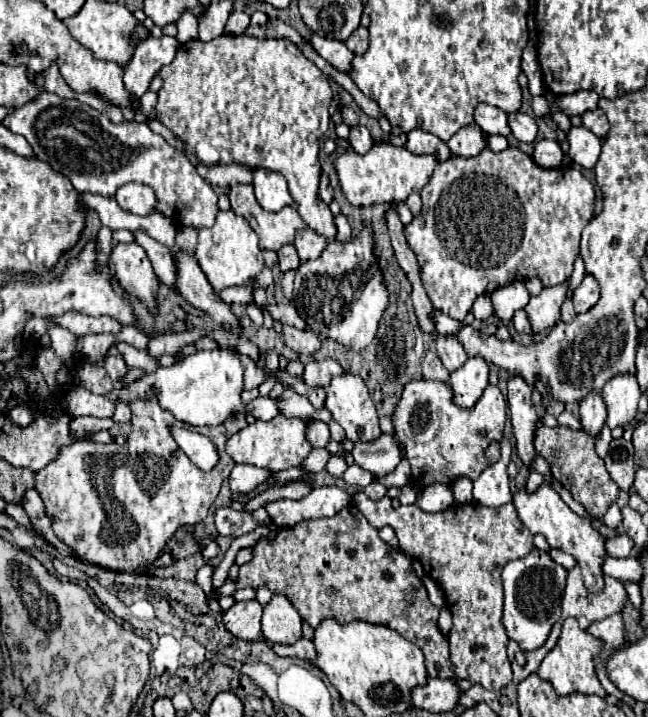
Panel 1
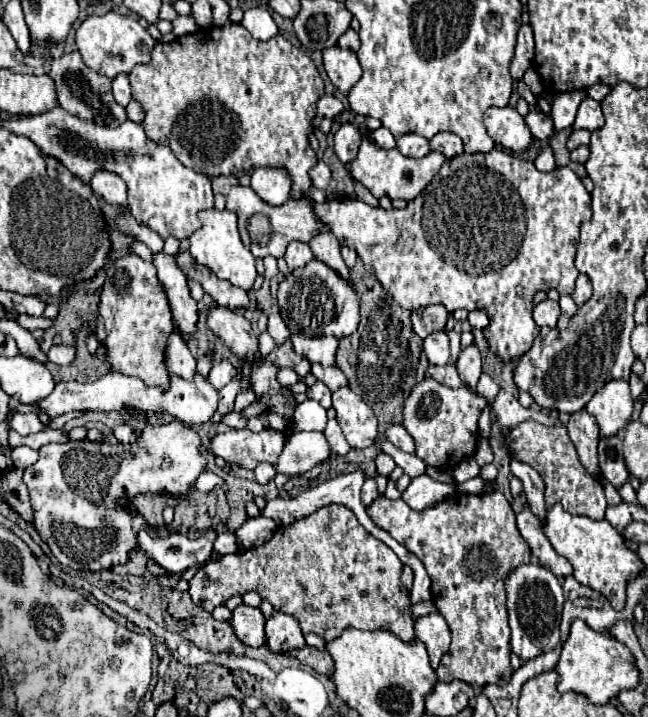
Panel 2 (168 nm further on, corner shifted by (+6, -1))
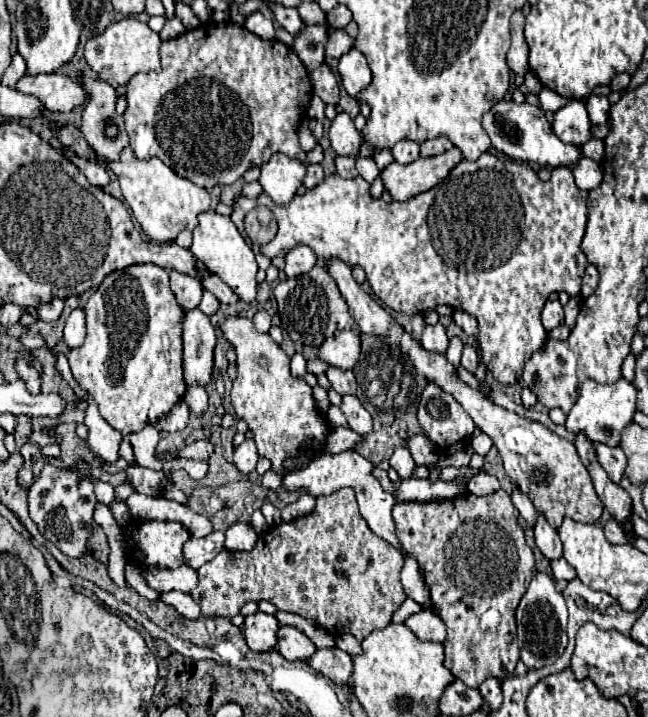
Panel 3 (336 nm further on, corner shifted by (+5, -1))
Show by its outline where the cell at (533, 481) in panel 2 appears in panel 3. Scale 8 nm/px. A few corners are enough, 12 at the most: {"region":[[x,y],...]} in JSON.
{"region":[[538,512],[536,546],[548,558],[562,556],[562,542],[544,514]]}

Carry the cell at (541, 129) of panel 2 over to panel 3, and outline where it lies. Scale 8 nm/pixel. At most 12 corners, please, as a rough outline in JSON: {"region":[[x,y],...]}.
{"region":[[580,100],[552,118],[554,134],[574,146],[590,140],[590,120]]}

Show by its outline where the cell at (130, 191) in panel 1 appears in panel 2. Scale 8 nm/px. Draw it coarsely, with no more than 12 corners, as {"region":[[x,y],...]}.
{"region":[[95,172],[91,188],[113,206],[127,204],[127,186],[113,172]]}

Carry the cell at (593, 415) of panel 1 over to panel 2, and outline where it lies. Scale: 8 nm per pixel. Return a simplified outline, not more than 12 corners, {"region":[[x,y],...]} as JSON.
{"region":[[581,410],[569,418],[583,468],[599,482],[597,422]]}

